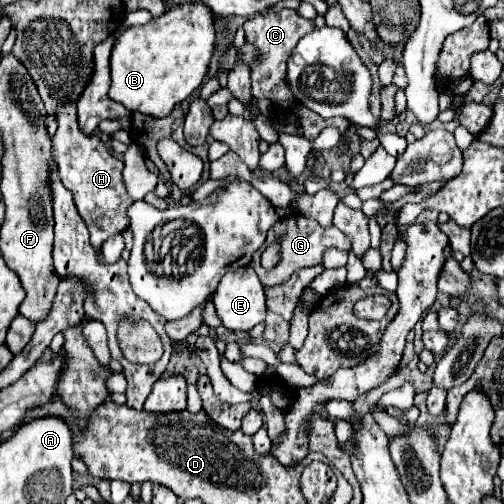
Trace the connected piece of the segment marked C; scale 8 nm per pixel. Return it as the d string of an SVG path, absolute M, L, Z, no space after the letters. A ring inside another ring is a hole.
M282 8L276 14L256 14L252 16L248 22L244 22L244 34L246 34L246 42L252 42L252 46L256 46L256 50L260 52L258 60L252 66L252 96L254 98L268 98L272 102L274 114L284 114L290 112L298 118L298 124L302 128L304 138L314 140L326 126L334 126L340 130L340 144L338 144L338 154L344 156L348 152L348 138L346 132L350 128L350 122L344 118L332 118L332 120L324 120L320 118L316 112L300 106L294 98L292 98L292 90L288 90L288 82L284 78L286 74L286 62L292 54L292 50L296 48L296 44L300 42L302 36L306 36L308 32L314 30L314 20L306 20L302 18L296 10L290 8Z

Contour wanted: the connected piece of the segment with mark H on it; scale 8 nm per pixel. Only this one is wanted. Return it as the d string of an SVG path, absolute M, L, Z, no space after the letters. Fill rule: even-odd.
M76 106L60 108L56 120L58 120L58 130L52 138L52 156L58 164L60 180L74 196L78 214L90 230L90 242L94 250L100 250L102 242L108 236L124 232L130 224L126 208L132 204L132 198L128 196L122 180L124 162L114 158L110 148L98 136L94 134L86 136L80 132L76 122Z

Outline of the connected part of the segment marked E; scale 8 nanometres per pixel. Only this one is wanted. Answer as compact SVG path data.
M250 266L228 272L212 296L222 324L230 330L252 330L266 318L266 294L260 278Z

